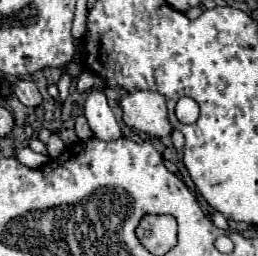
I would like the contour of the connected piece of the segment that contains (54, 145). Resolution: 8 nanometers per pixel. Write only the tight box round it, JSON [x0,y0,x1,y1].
[46,133,64,159]

